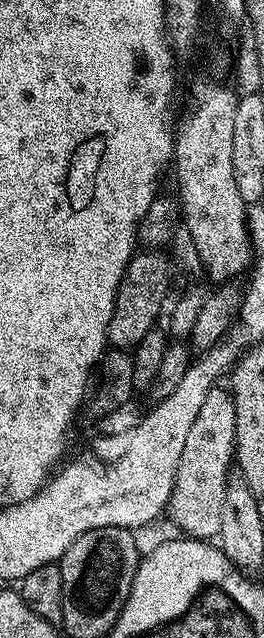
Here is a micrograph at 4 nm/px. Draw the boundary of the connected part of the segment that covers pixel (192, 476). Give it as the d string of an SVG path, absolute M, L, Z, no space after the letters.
M215 385L205 395L203 409L187 433L187 445L183 445L183 457L175 477L173 492L169 498L167 515L173 518L178 532L191 539L212 540L220 533L224 497L227 494L231 469L235 463L237 449L237 426L235 425L235 405L228 390L220 391Z

